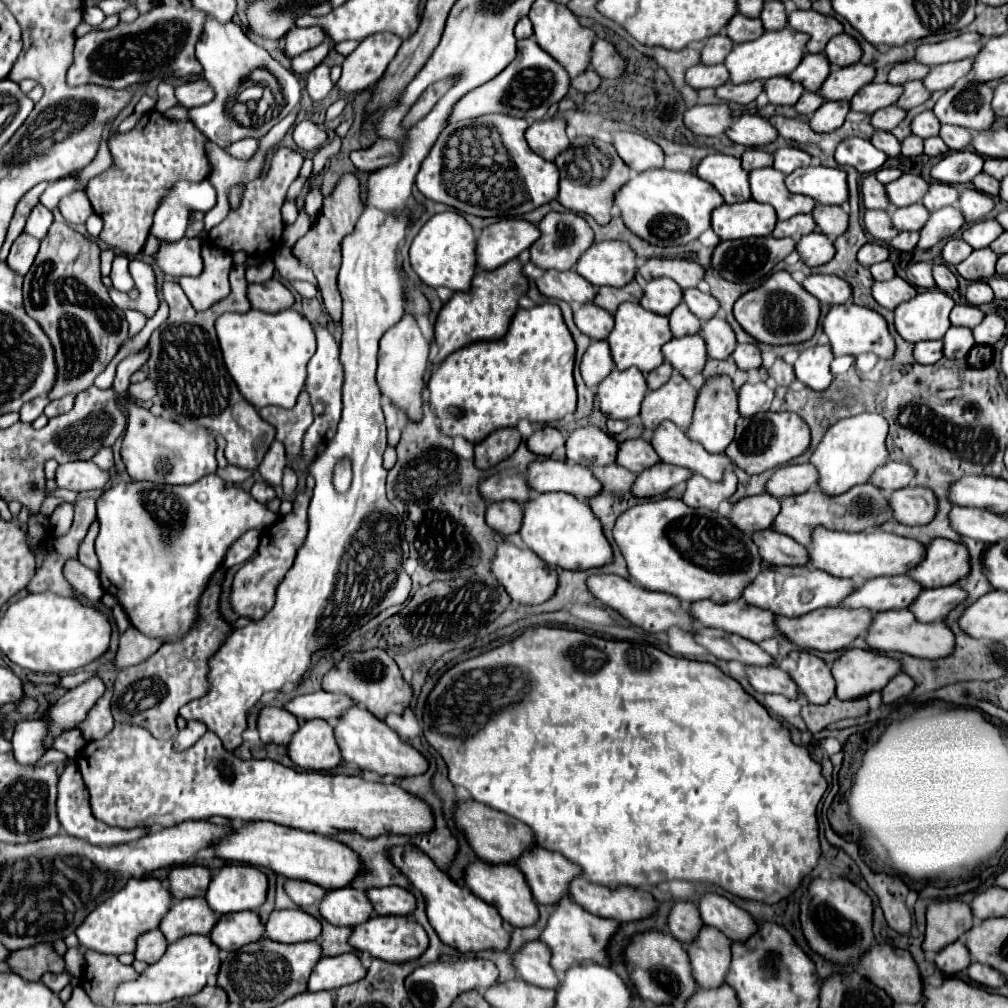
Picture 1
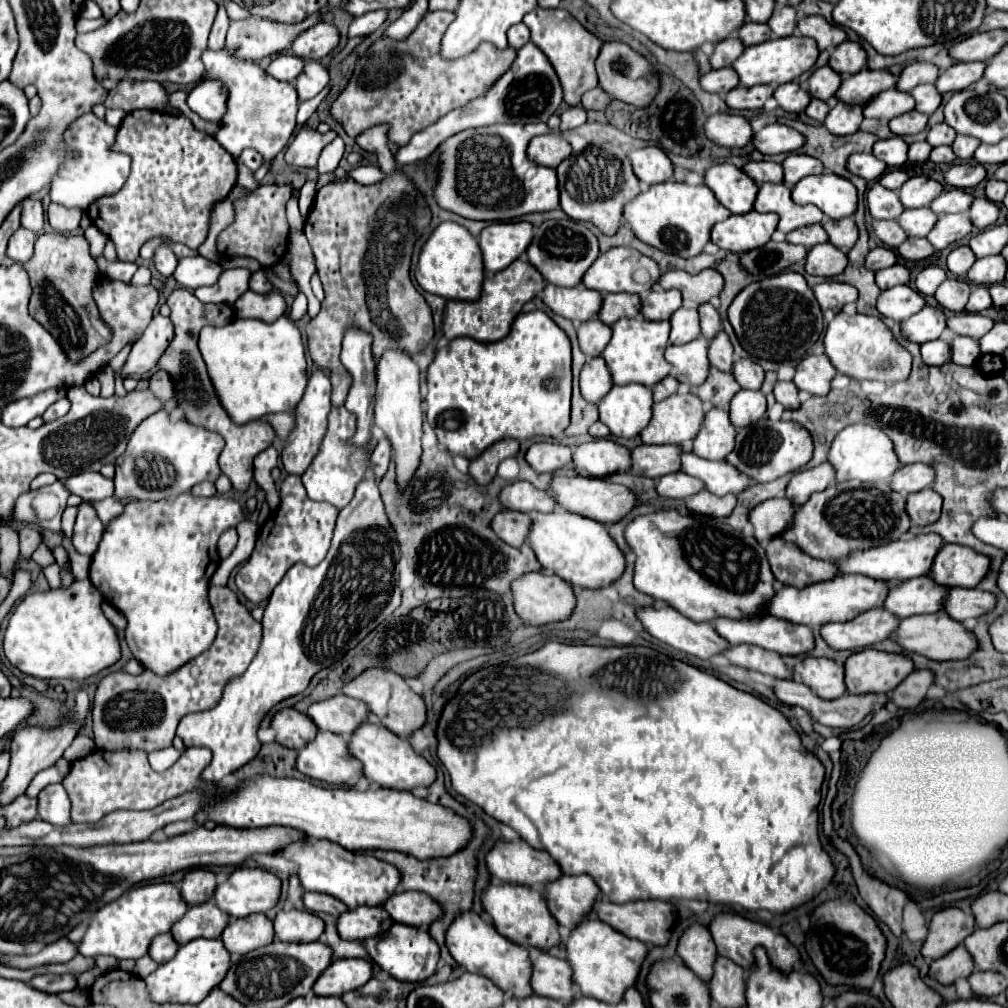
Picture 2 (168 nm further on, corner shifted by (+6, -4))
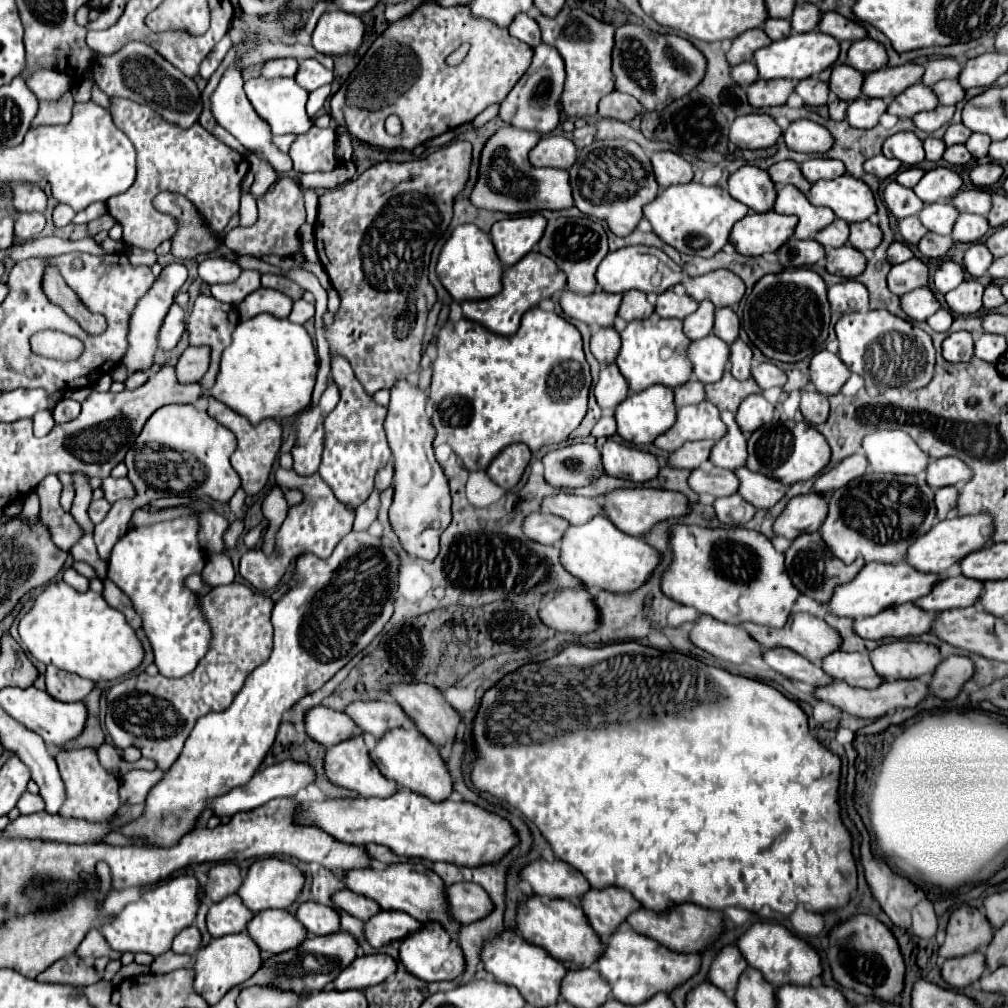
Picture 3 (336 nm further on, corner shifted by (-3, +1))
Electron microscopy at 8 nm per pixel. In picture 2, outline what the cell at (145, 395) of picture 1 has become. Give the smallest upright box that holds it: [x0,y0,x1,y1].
[150,372,174,400]

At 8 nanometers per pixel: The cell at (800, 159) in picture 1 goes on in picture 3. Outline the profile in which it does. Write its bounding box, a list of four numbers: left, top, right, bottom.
[799,157,845,183]

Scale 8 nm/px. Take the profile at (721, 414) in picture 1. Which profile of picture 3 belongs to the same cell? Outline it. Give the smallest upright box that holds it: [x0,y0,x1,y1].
[711,411,747,471]

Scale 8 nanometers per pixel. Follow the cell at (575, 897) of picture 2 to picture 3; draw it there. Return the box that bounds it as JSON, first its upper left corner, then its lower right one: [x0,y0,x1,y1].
[579,887,641,937]

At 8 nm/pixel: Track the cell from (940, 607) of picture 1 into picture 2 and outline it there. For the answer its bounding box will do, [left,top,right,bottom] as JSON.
[944,588,996,622]

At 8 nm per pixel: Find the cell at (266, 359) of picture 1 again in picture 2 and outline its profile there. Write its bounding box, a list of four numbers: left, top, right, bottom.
[200,316,308,424]

